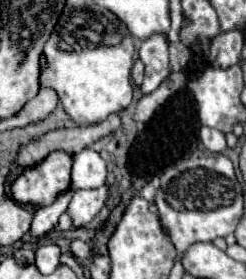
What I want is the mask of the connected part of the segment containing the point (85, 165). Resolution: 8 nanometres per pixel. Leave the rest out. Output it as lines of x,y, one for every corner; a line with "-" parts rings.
83,149
73,155
71,189
95,189
105,183
107,169
101,155
93,149

